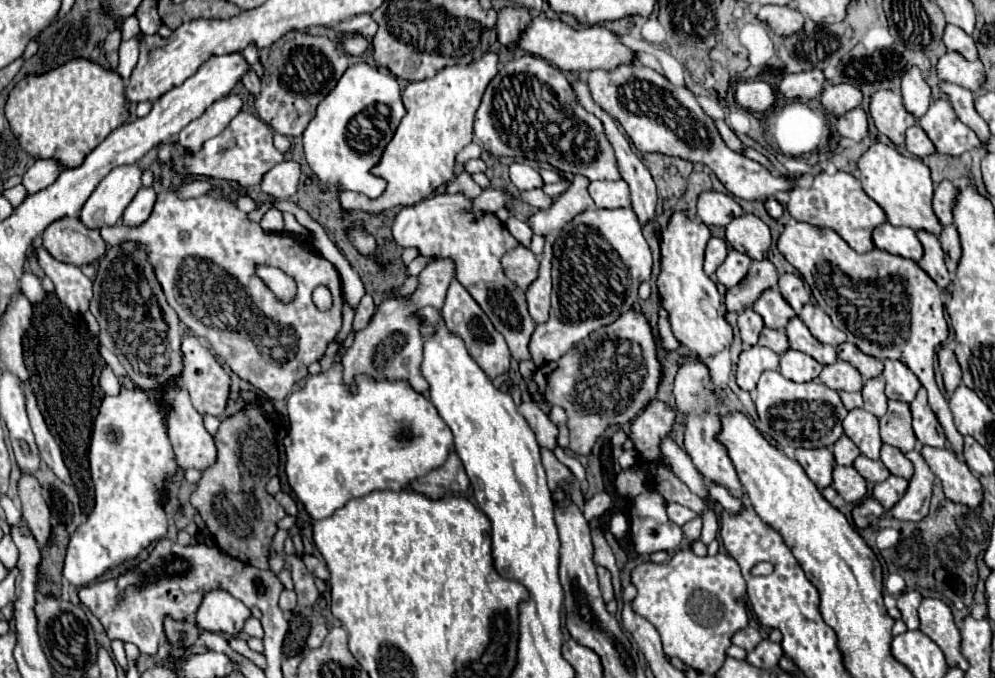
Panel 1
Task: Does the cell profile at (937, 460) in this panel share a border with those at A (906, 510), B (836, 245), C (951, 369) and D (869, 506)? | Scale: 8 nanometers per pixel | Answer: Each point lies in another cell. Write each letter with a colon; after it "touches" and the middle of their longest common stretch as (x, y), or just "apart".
A: touches (927, 464)
B: touches (957, 456)
C: apart
D: apart

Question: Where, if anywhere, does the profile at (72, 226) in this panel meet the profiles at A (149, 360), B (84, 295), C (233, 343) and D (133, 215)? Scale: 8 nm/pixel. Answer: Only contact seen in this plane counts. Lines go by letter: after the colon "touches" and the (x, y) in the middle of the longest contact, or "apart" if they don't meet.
A: touches (103, 255)
B: touches (59, 260)
C: touches (102, 238)
D: apart

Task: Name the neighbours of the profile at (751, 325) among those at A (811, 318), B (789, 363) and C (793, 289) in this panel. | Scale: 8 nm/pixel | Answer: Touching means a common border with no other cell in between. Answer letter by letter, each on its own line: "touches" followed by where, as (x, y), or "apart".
A: apart
B: apart
C: apart

